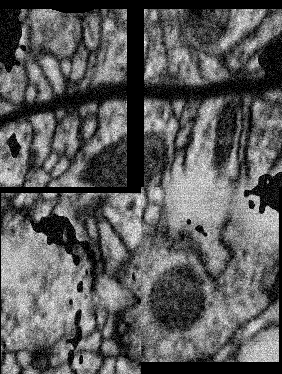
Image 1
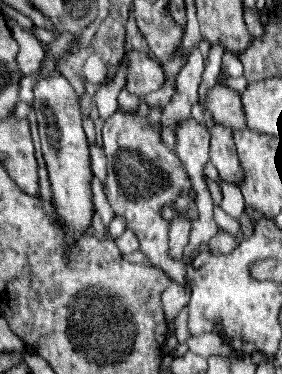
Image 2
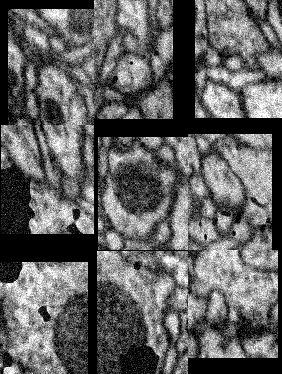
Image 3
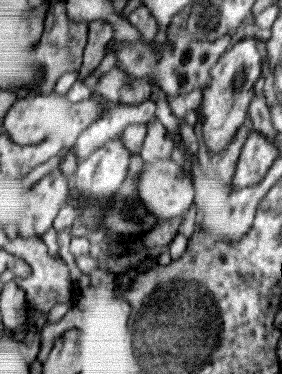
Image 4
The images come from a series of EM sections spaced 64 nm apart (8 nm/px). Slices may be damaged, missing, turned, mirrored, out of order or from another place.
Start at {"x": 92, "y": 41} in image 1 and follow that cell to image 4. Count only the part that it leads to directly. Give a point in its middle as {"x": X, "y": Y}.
{"x": 100, "y": 33}

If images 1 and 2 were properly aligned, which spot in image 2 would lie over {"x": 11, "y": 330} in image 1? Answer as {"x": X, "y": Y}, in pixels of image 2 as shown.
{"x": 270, "y": 329}

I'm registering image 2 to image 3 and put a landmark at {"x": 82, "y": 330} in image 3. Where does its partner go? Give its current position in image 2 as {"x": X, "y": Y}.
{"x": 88, "y": 318}

